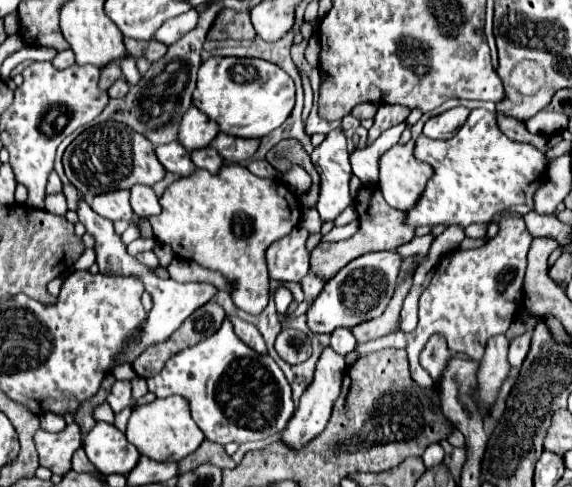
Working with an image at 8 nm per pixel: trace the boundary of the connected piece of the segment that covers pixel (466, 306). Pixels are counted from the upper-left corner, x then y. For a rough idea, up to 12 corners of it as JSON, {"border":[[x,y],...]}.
{"border":[[521,218],[473,250],[441,256],[419,298],[419,324],[359,344],[419,364],[431,334],[481,360],[523,310],[531,234]]}

